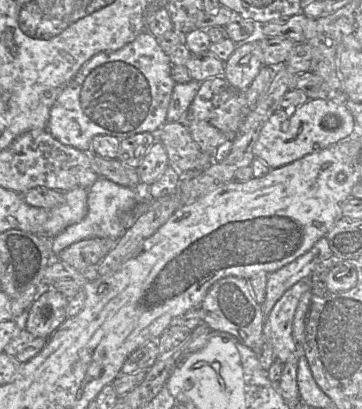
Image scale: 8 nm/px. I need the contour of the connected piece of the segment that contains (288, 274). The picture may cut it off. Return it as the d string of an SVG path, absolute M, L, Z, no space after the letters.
M322 237L304 255L269 273L265 301L260 305L265 317L289 288L300 280L308 280L316 265L332 255L328 240Z

